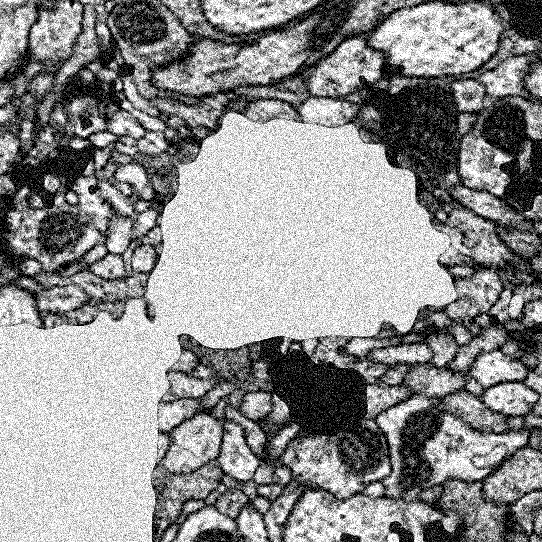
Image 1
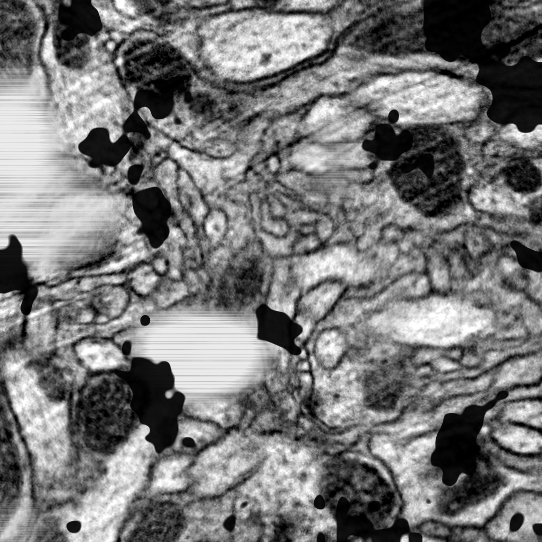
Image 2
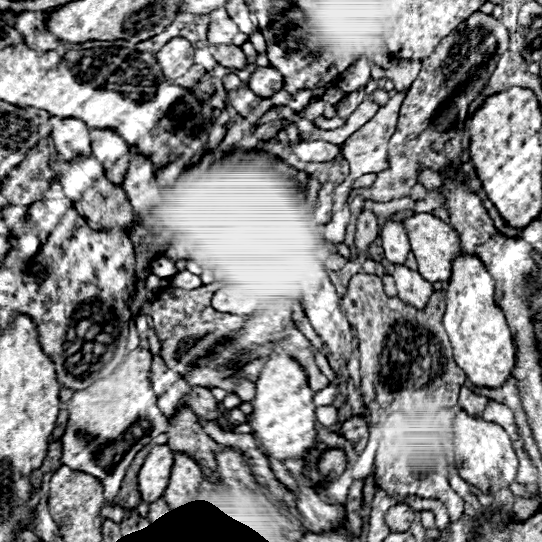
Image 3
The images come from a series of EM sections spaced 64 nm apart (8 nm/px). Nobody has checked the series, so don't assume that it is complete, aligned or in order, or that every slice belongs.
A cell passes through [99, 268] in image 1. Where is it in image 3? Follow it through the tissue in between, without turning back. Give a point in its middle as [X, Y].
[231, 57]

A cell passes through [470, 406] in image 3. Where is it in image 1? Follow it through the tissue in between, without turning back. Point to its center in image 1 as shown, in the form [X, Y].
[469, 95]

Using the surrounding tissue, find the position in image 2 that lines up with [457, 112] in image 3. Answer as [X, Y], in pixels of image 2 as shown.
[204, 93]

